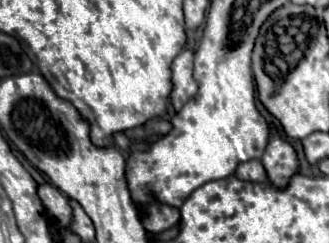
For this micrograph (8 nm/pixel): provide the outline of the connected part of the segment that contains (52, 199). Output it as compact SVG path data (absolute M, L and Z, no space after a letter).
M51 183L37 185L37 193L39 193L39 199L43 201L47 213L51 215L51 219L57 221L59 225L67 227L71 221L71 207L67 203L67 197Z

